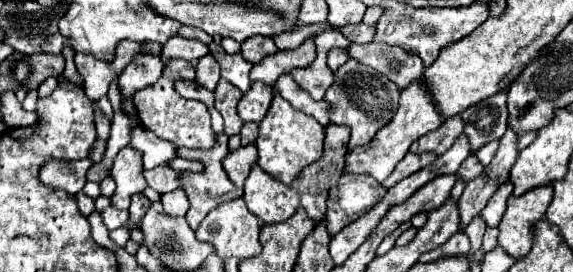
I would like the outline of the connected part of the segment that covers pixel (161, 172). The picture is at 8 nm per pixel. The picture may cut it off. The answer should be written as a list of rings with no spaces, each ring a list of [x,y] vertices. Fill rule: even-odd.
[[[167,164],[157,166],[157,168],[153,168],[153,170],[143,170],[143,176],[145,176],[147,184],[149,184],[153,190],[157,190],[159,194],[171,192],[171,190],[175,190],[175,188],[181,188],[179,182],[177,182],[179,172],[171,170]]]

